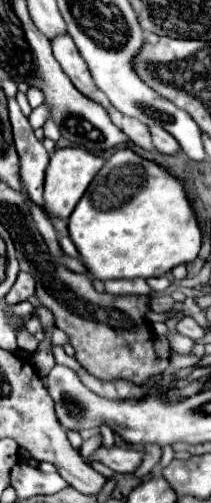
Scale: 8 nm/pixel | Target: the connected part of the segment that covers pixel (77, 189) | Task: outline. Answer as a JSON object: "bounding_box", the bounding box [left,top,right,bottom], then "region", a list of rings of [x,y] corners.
{"bounding_box":[44,147,104,221],"region":[[[80,147],[56,149],[50,155],[50,165],[46,169],[46,183],[44,183],[44,199],[46,199],[48,211],[56,213],[56,217],[62,217],[66,221],[74,211],[76,203],[80,201],[80,197],[84,195],[86,187],[94,179],[94,175],[102,169],[102,165],[104,165],[104,159],[86,149],[80,149]]]}

